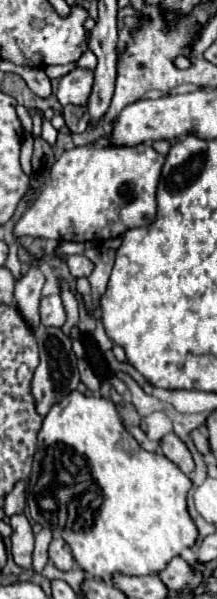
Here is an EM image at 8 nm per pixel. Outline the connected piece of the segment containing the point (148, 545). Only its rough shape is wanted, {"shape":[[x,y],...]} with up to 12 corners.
{"shape":[[79,390],[49,410],[31,518],[75,562],[155,574],[191,480]]}

